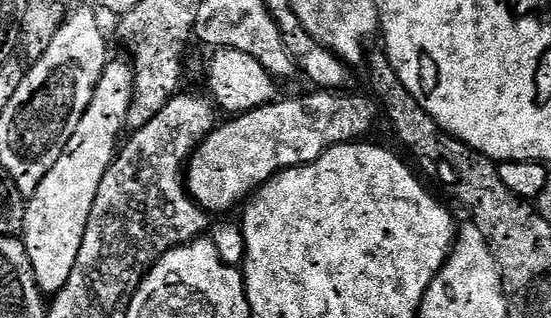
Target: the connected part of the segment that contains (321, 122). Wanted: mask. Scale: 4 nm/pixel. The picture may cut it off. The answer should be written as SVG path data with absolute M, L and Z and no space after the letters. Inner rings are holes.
M314 90L311 91L311 96L300 96L296 100L282 100L283 98L277 99L273 104L265 104L262 108L253 108L251 112L244 112L235 115L227 124L219 123L215 127L214 131L194 149L193 156L188 161L188 167L184 172L184 179L186 187L190 193L190 197L193 198L195 204L199 208L205 210L207 213L213 214L213 212L226 212L229 208L234 208L238 203L241 205L247 198L253 197L254 193L262 187L263 184L267 184L272 177L278 175L279 172L284 171L285 168L299 168L305 164L311 164L316 162L322 157L322 154L328 151L330 148L335 148L341 144L353 144L361 141L374 128L374 123L377 122L378 116L380 120L380 108L377 103L369 95L366 96L342 96L346 94L339 94L334 90Z

